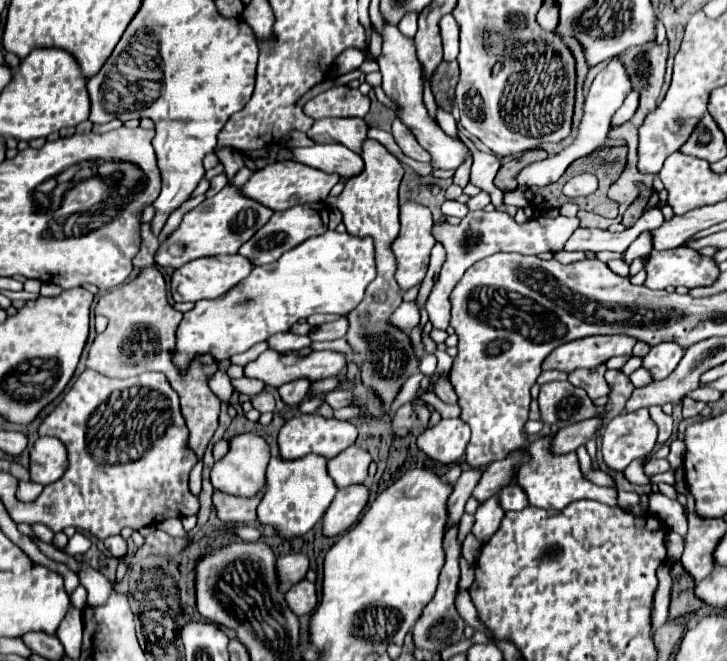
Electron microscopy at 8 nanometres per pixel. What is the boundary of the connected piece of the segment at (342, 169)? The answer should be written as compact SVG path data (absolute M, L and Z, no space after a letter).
M315 144L311 148L293 148L293 160L319 168L323 172L335 172L341 178L361 174L363 158L351 152L343 144Z

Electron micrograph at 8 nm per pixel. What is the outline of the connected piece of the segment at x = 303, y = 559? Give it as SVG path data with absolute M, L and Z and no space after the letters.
M303 552L281 556L277 560L277 568L279 568L281 588L287 592L287 588L295 586L297 582L301 582L305 578L305 574L309 570L309 558Z

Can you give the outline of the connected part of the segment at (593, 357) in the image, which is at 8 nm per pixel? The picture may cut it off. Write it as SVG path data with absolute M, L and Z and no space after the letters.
M589 336L571 340L555 352L551 352L545 362L543 370L563 370L571 372L575 368L595 368L599 364L605 364L613 356L631 356L631 350L635 346L635 338L631 336Z

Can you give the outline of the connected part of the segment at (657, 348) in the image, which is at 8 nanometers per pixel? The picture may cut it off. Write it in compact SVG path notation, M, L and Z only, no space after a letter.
M659 342L651 346L649 354L643 358L643 366L651 370L655 380L661 380L677 368L683 354L685 354L685 348L679 346L677 342Z

